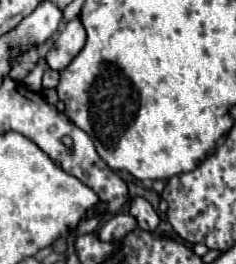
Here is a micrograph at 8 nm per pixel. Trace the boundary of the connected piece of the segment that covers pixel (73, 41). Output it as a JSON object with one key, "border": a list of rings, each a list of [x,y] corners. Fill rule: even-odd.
{"border":[[[79,18],[67,22],[63,30],[57,34],[57,38],[51,42],[45,60],[51,70],[63,70],[67,64],[79,54],[79,50],[85,44],[85,28]]]}

